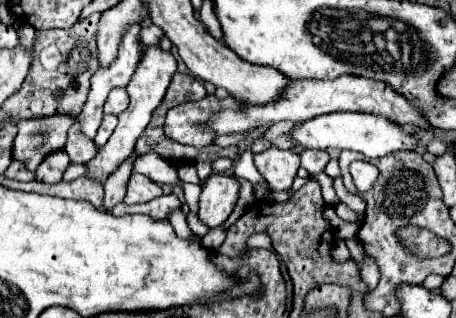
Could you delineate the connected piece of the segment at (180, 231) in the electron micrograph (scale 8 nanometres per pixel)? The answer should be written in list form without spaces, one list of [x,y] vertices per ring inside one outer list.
[[[177,209],[176,211],[174,211],[174,213],[171,213],[168,220],[172,225],[175,233],[180,238],[192,239],[197,242],[201,242],[202,238],[193,234],[192,231],[189,229],[186,222],[186,216],[182,213],[181,209]]]

